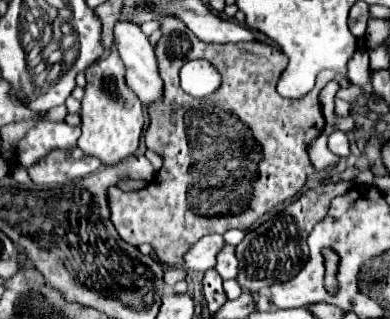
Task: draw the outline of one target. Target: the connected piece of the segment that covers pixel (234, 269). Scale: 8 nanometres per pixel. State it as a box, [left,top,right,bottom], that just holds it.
[214,244,238,280]

